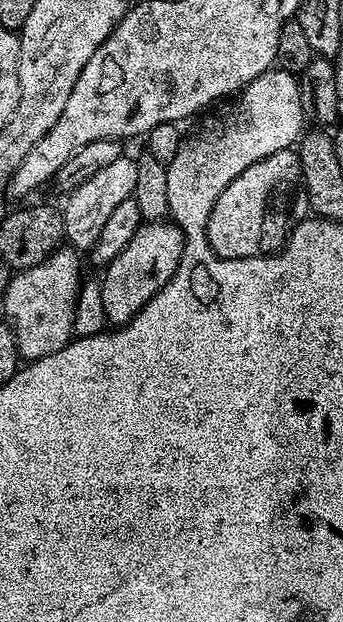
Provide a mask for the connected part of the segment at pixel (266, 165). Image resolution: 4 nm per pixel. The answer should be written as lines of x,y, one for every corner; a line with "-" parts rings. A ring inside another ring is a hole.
296,151
270,152
273,152
270,156
262,155
249,162
234,180
232,177
226,183
223,194
219,194
205,227
209,249
216,256
255,258
280,252
293,233
297,204
302,210
308,209
309,200
302,192
301,163

